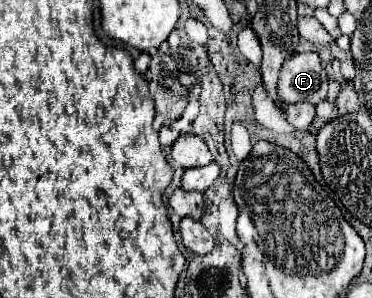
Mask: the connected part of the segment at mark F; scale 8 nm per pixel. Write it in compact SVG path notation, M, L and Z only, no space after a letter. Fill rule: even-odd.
M298 52L284 60L278 76L278 96L284 104L322 102L328 92L328 74L316 52Z

